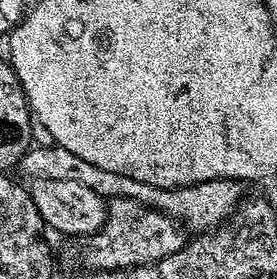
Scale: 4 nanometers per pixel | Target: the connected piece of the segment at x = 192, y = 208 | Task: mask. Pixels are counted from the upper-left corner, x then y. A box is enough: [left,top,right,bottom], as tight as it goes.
[19,145,243,233]

